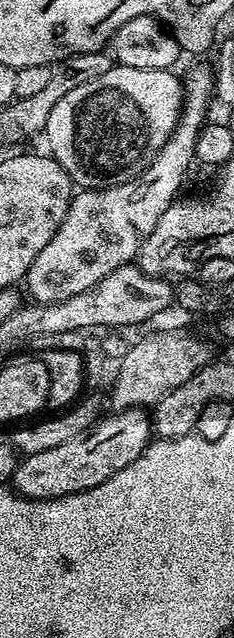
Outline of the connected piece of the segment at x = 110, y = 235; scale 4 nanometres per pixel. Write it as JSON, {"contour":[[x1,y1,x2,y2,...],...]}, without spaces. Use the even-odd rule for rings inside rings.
{"contour":[[193,67,187,78,185,74,182,84,183,111,179,113,169,140,165,140,153,164,131,182,104,190,80,189,72,197,69,212,65,212,65,220,61,220,61,228,53,232,53,240,49,240,49,244,37,252,37,260,33,260,27,269,25,287,31,293,32,303,69,300,69,296,77,296,93,288,93,284,105,280,109,272,138,259,139,250,145,240,149,240,149,232,157,228,157,220,161,220,165,208,169,208,180,197,179,189,191,170,191,162,196,161,197,140,208,121,207,105,213,102,215,93,212,67]]}

